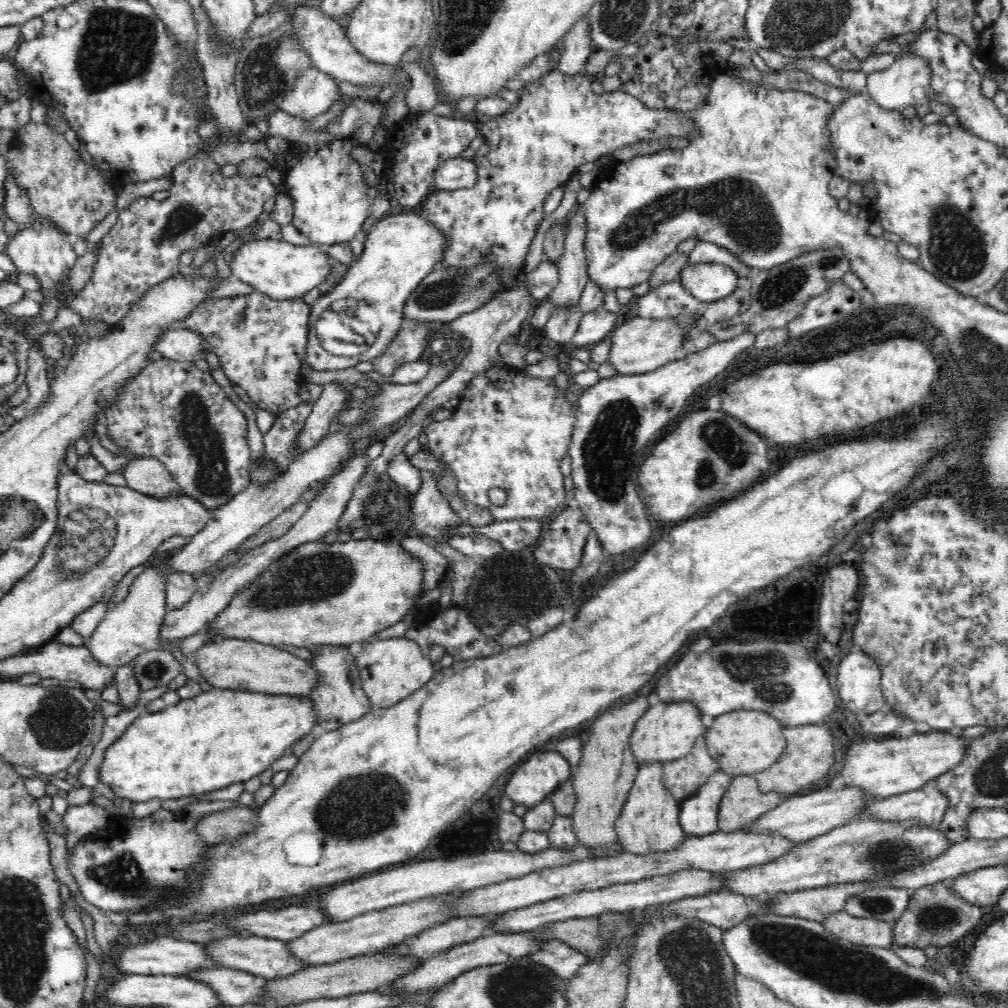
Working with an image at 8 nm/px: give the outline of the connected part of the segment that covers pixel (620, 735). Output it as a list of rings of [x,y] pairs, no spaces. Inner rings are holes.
[[[640,696],[628,704],[613,705],[592,721],[590,740],[588,744],[584,744],[577,773],[573,776],[577,801],[572,816],[573,831],[578,842],[591,850],[592,859],[610,858],[621,853],[622,842],[616,833],[614,822],[618,820],[622,806],[626,804],[639,770],[630,746],[630,737],[636,722],[648,707],[648,700]]]

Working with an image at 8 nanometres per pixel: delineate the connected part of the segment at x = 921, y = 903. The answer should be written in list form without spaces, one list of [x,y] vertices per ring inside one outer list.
[[[954,879],[941,883],[928,884],[915,890],[906,911],[894,924],[893,938],[896,947],[912,947],[925,949],[929,946],[946,947],[954,940],[962,938],[968,930],[972,930],[982,918],[981,908],[966,902],[959,894],[951,890]]]

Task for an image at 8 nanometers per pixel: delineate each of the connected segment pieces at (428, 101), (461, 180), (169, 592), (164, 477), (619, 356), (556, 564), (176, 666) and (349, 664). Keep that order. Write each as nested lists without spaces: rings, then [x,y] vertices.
[[[418,61],[401,67],[410,76],[411,88],[405,95],[409,112],[428,111],[439,102],[435,80],[420,68]]]
[[[460,156],[448,159],[438,166],[434,172],[434,187],[436,190],[450,190],[462,187],[472,187],[478,178],[478,169],[483,164]]]
[[[166,571],[165,595],[168,611],[182,608],[192,598],[200,583],[197,578],[180,571]]]
[[[140,457],[130,460],[119,472],[123,473],[128,487],[154,498],[166,498],[174,492],[181,492],[180,485],[158,459]]]
[[[631,312],[623,317],[612,332],[612,348],[608,354],[608,363],[614,365],[618,375],[635,375],[652,372],[666,363],[675,360],[674,354],[686,342],[688,332],[692,330],[692,317],[674,317],[663,319],[645,319]]]
[[[570,505],[548,525],[534,560],[550,568],[574,570],[580,566],[590,530],[592,527],[581,509]]]
[[[164,649],[143,652],[133,662],[134,673],[142,691],[167,687],[184,672],[176,654]]]
[[[320,645],[312,647],[310,663],[319,673],[319,684],[310,692],[313,701],[318,730],[338,730],[341,726],[362,718],[370,712],[372,704],[361,685],[360,673],[348,646]]]

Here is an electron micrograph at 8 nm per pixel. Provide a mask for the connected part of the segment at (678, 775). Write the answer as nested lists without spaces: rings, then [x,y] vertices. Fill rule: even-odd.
[[[701,735],[686,756],[662,765],[664,786],[679,802],[696,794],[698,787],[719,770],[718,762],[708,752],[705,738]]]

